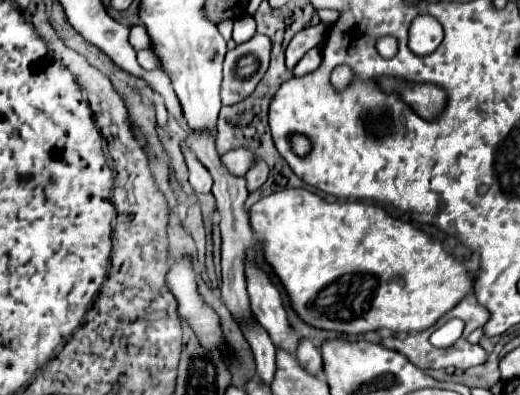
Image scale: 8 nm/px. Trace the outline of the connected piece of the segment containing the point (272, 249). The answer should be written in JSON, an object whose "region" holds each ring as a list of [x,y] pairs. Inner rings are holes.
{"region":[[[286,189],[286,191],[272,193],[268,197],[262,197],[258,203],[254,203],[248,209],[248,215],[250,215],[252,231],[262,237],[260,243],[262,243],[262,251],[264,251],[266,263],[272,267],[274,275],[280,279],[282,287],[288,293],[290,307],[294,309],[294,313],[304,323],[308,323],[310,327],[316,327],[316,329],[336,331],[336,333],[344,333],[344,335],[360,335],[360,333],[370,333],[370,331],[380,331],[380,329],[390,329],[392,333],[418,333],[418,331],[424,331],[424,329],[432,327],[444,313],[448,313],[452,307],[456,307],[460,303],[460,299],[472,287],[472,279],[468,277],[468,273],[462,267],[462,263],[458,263],[452,255],[448,255],[442,249],[440,241],[430,239],[426,233],[422,233],[420,229],[414,229],[410,223],[392,219],[382,207],[376,207],[376,205],[366,205],[366,203],[360,203],[360,201],[328,203],[322,197],[318,197],[316,193],[312,193],[312,191]]]}

